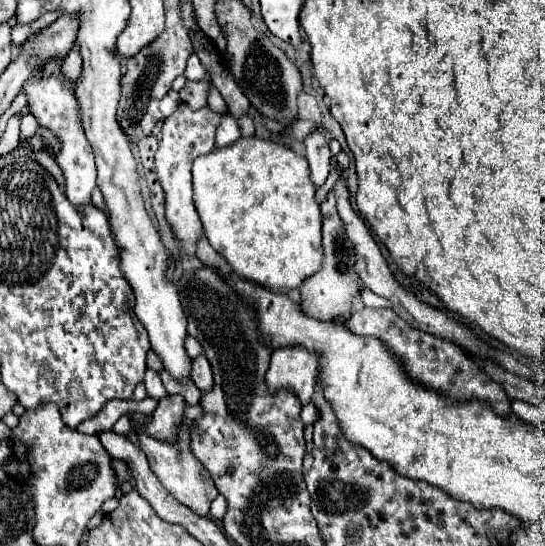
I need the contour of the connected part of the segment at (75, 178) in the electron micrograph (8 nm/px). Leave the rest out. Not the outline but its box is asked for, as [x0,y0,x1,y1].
[25,77,97,207]

